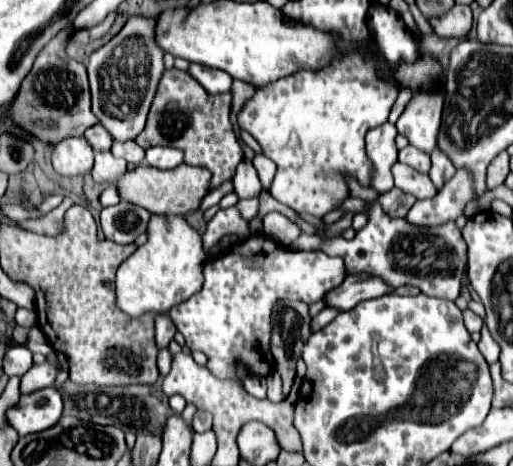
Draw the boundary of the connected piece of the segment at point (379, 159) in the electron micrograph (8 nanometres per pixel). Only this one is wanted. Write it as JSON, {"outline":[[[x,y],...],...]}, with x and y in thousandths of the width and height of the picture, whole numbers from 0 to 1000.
{"outline":[[[745,264],[741,273],[729,273],[713,285],[713,324],[729,350],[729,376],[725,376],[725,401],[741,414],[752,414],[768,401],[768,386],[760,358],[776,341],[772,298],[776,281],[768,264]]]}

